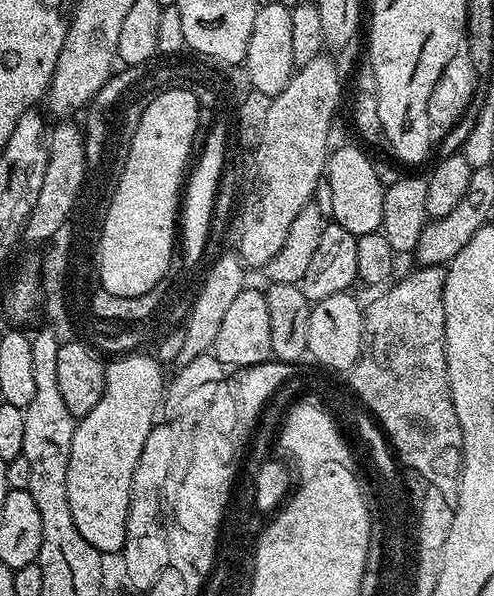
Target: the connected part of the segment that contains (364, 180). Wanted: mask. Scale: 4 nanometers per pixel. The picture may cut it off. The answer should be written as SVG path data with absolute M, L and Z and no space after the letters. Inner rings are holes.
M341 146L332 151L327 159L327 177L331 184L331 215L347 232L356 234L376 234L383 220L383 196L385 188L379 184L372 167L374 159L360 150L362 147Z

